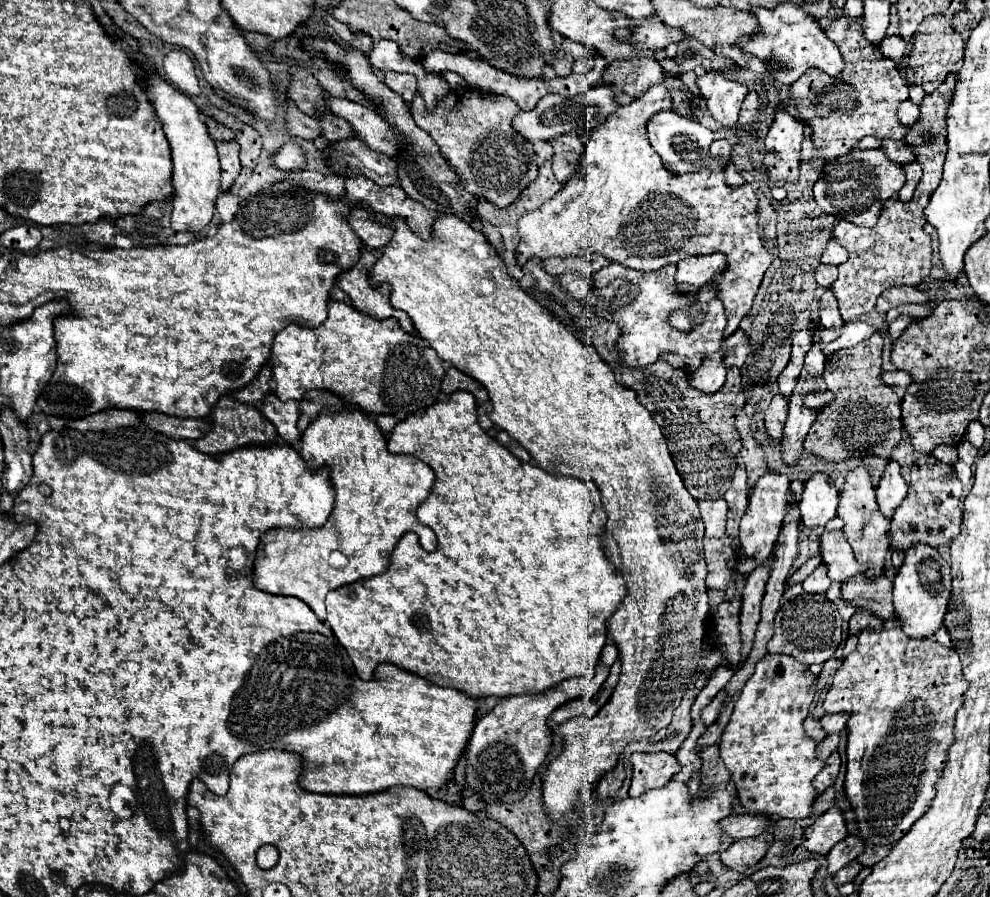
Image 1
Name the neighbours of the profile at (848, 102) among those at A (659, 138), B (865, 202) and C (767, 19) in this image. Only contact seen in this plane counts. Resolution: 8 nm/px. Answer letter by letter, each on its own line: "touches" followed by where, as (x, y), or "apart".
A: apart
B: touches (841, 155)
C: touches (820, 69)

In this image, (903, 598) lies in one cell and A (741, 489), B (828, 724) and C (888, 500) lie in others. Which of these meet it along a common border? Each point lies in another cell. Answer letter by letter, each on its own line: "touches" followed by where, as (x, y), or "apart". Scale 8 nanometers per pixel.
A: apart
B: apart
C: apart

